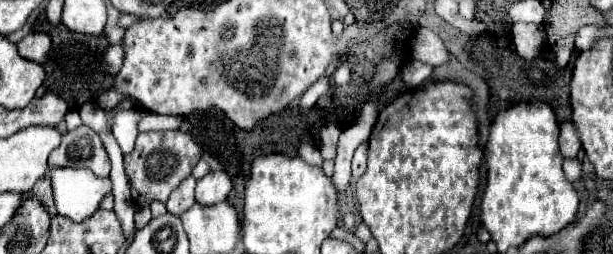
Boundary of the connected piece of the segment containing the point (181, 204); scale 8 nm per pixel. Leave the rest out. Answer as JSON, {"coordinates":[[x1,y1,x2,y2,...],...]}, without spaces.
{"coordinates":[[187,177,183,183,179,183,177,189,173,189,173,193,169,195,167,199,167,211,175,217,183,215,183,211,187,211,193,203,195,203,195,197,193,197,193,191,195,191,195,177]]}

